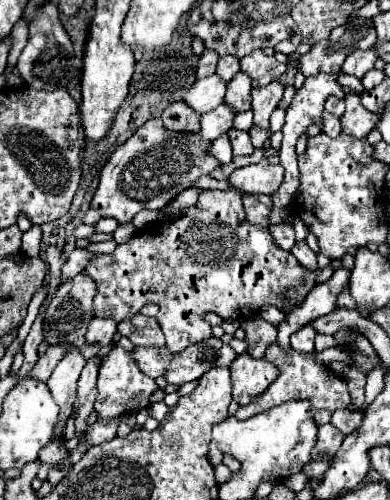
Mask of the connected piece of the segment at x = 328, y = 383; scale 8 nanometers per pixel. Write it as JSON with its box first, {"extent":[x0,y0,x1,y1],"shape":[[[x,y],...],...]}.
{"extent":[235,343,349,421],"shape":[[[277,343],[269,345],[265,351],[265,359],[271,361],[277,369],[279,369],[279,377],[275,379],[275,383],[271,383],[259,397],[255,397],[249,405],[241,405],[235,413],[235,417],[239,421],[245,421],[257,413],[263,413],[275,405],[293,401],[293,399],[309,399],[313,403],[313,409],[327,409],[327,411],[337,411],[343,407],[349,407],[349,391],[347,385],[341,377],[333,375],[333,371],[329,367],[321,367],[317,365],[317,361],[313,359],[313,353],[309,355],[301,355],[297,351],[283,351],[277,347]]]}

